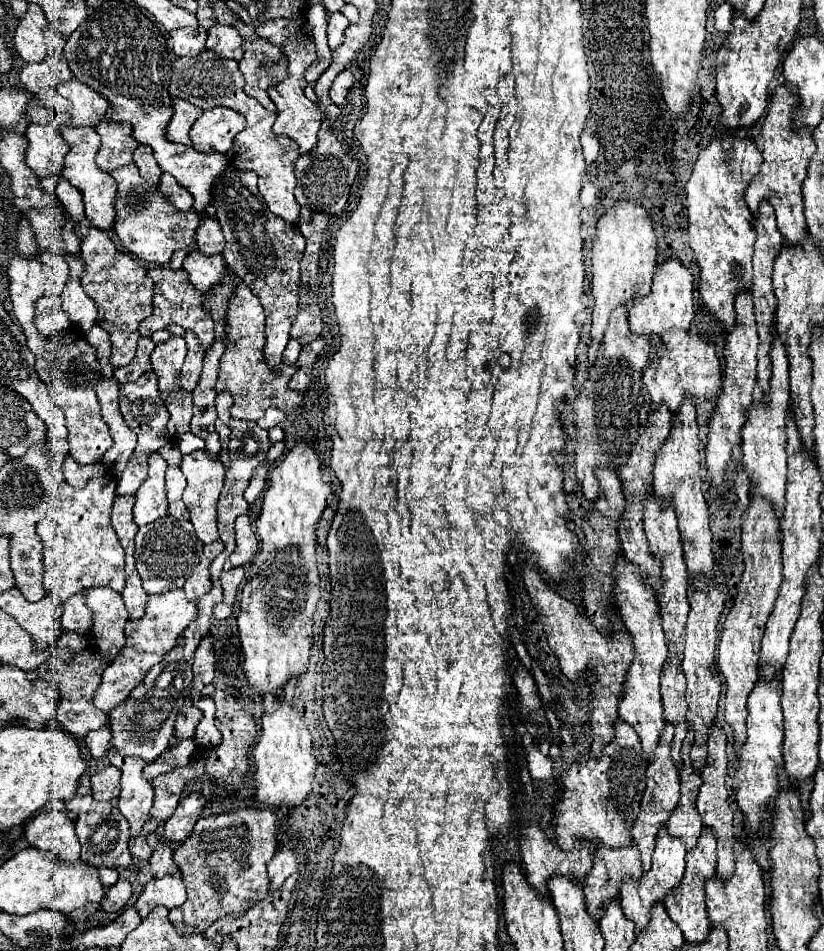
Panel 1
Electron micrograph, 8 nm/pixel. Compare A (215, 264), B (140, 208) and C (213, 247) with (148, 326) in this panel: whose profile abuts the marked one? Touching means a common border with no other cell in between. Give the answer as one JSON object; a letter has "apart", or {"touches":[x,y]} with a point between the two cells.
{"A":{"touches":[190,281]},"B":{"touches":[157,265]},"C":"apart"}

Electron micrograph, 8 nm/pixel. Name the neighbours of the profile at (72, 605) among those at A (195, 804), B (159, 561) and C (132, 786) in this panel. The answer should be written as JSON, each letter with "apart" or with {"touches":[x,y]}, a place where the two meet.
{"A":"apart","B":"apart","C":"apart"}

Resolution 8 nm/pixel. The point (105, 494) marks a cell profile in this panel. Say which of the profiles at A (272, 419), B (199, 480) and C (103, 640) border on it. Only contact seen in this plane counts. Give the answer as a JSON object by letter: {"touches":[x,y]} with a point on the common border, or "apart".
{"A":"apart","B":"apart","C":{"touches":[104,586]}}

